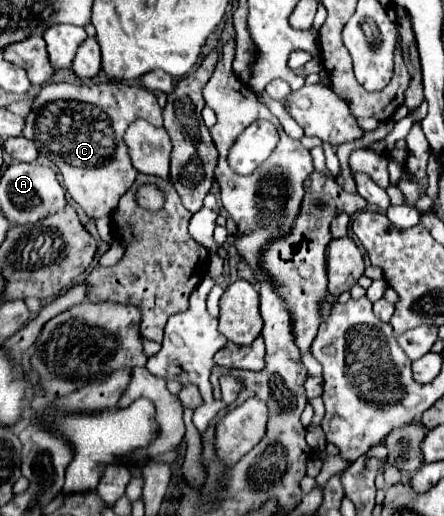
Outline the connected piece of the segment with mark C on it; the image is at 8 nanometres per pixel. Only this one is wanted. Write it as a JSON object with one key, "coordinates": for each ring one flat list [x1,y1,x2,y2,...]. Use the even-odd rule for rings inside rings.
{"coordinates":[[45,84,25,118,23,136,45,150,47,158,59,168,67,192,85,214,111,214,137,176,123,142,127,126,137,118,145,118,155,126,163,124,155,96,141,86]]}

